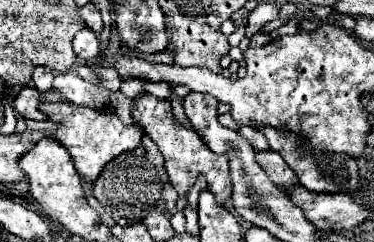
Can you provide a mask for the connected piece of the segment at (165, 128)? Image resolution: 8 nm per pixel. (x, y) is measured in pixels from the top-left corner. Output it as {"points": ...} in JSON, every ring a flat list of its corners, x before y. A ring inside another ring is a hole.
{"points":[[142,94,138,98,134,98,136,108,134,108,134,118,138,120,138,126,154,140,154,144,158,146,158,150,162,152,164,160,166,160,166,172,170,176,172,186,176,188,176,192,180,196,186,196,190,192,190,188,194,186,198,176,204,176,208,182,208,190,216,196,218,204,226,204,228,198,232,196,232,182,230,182,230,172,228,172,228,158,222,154,214,154,212,150,208,150,208,146,198,138,196,132,178,126,176,120,172,118,172,110,170,110,170,102]]}

